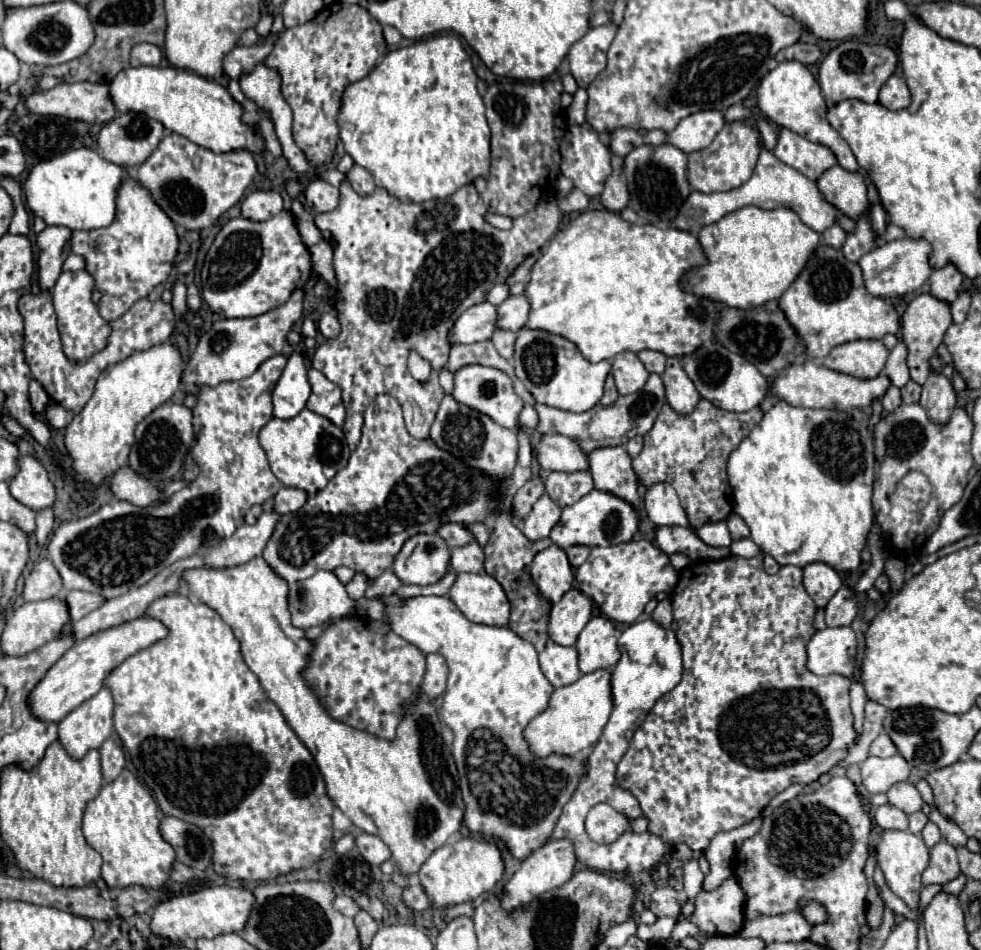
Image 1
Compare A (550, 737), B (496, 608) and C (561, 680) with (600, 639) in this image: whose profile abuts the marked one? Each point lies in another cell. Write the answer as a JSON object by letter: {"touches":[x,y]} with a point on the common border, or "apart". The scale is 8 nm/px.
{"A":{"touches":[597,670]},"B":"apart","C":{"touches":[577,659]}}

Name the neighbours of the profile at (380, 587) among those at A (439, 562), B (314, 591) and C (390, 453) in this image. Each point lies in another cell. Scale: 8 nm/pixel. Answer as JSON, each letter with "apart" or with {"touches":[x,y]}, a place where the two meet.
{"A":{"touches":[397,576]},"B":{"touches":[371,599]},"C":{"touches":[382,573]}}

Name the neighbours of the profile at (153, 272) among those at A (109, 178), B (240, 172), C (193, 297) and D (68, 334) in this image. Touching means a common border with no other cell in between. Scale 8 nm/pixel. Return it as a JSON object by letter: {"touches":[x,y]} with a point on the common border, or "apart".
{"A":{"touches":[114,215]},"B":{"touches":[154,201]},"C":"apart","D":{"touches":[92,278]}}

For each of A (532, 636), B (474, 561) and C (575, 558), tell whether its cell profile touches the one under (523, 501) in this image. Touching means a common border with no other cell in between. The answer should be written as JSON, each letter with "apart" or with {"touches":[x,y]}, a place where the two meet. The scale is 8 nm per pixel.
{"A":{"touches":[513,517]},"B":"apart","C":"apart"}

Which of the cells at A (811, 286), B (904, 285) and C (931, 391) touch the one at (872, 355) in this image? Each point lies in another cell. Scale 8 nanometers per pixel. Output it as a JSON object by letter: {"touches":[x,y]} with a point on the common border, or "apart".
{"A":{"touches":[847,342]},"B":"apart","C":"apart"}

